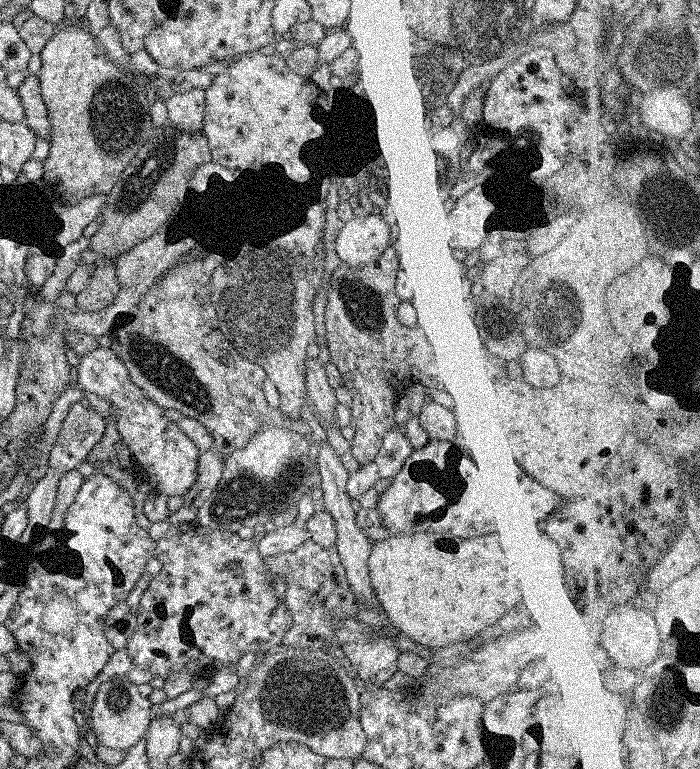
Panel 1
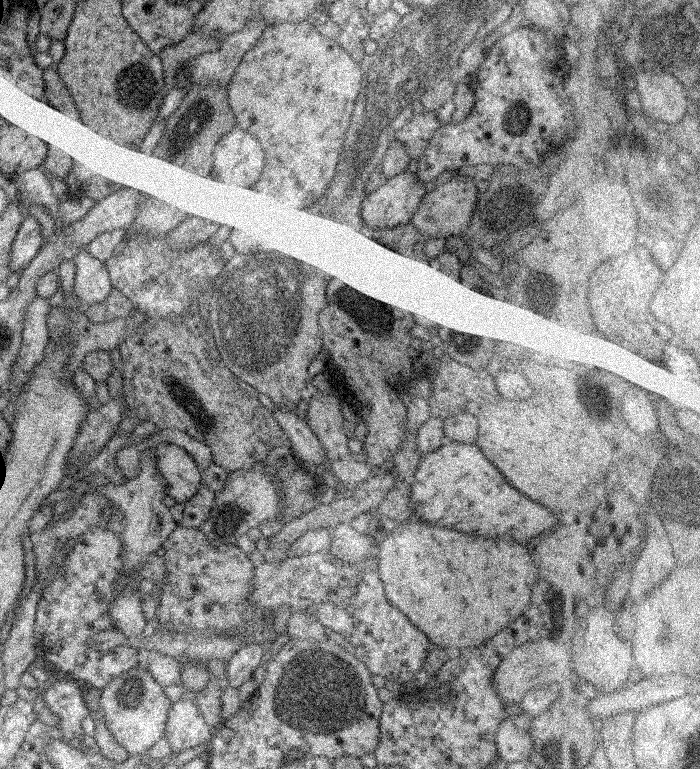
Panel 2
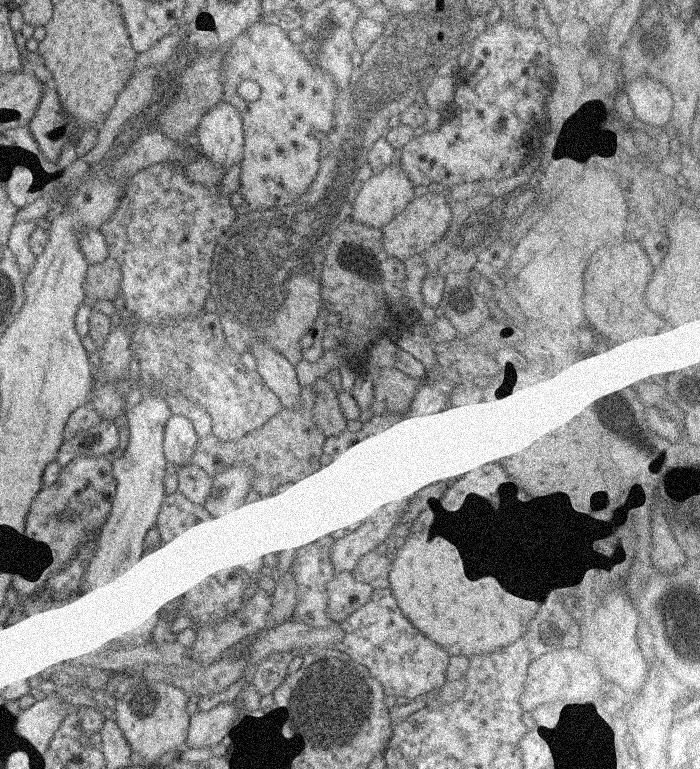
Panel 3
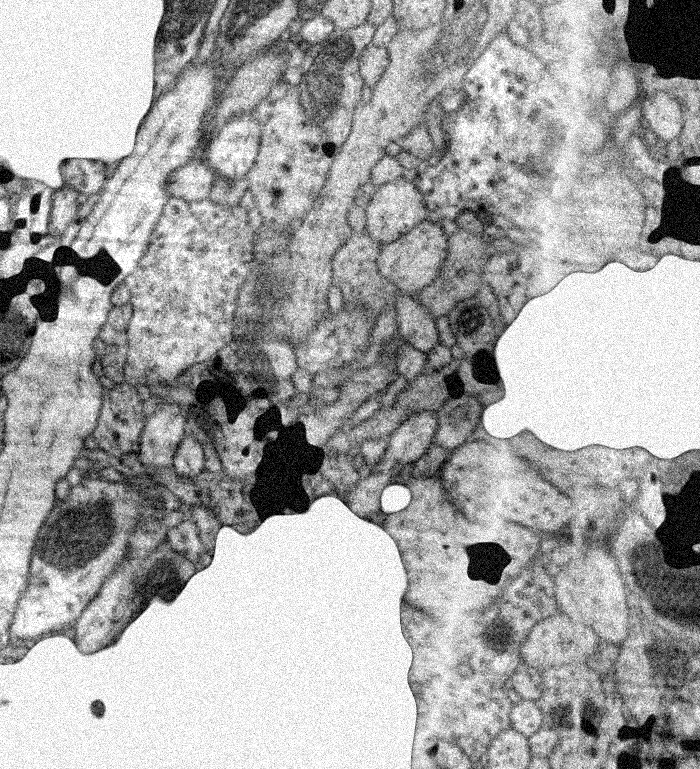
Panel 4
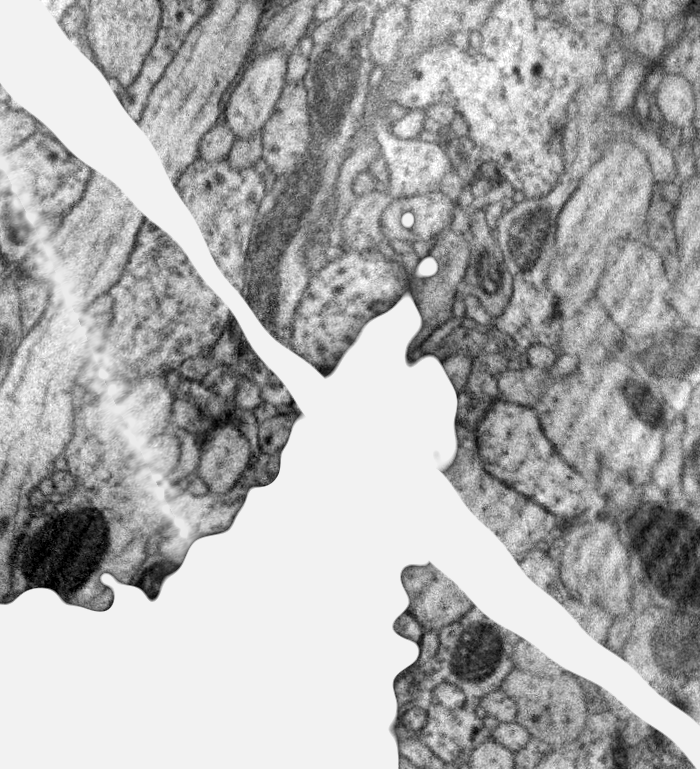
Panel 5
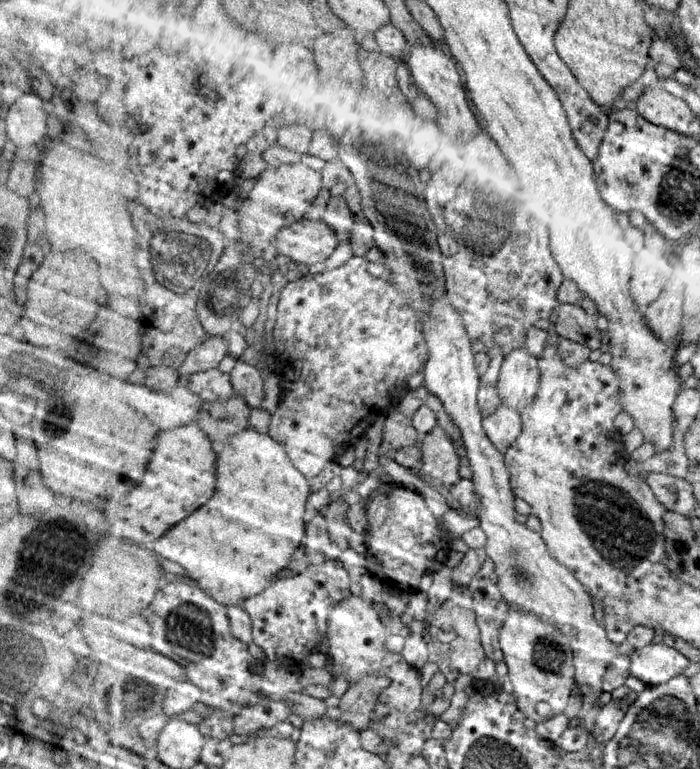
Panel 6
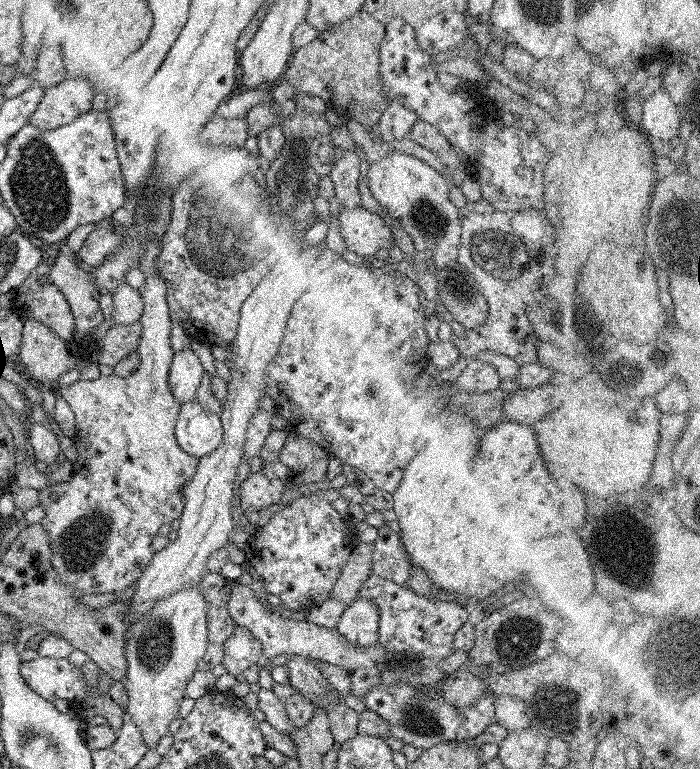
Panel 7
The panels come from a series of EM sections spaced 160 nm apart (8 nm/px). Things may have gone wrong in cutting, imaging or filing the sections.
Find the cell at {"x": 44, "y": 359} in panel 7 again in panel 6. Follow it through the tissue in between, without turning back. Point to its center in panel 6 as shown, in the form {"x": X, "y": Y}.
{"x": 663, "y": 315}

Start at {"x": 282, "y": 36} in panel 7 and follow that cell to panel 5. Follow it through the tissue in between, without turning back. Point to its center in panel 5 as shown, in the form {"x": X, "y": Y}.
{"x": 248, "y": 109}

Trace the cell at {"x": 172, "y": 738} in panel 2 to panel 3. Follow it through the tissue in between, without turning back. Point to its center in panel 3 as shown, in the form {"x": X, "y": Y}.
{"x": 207, "y": 729}

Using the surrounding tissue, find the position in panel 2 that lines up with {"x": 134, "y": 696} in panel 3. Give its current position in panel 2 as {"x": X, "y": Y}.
{"x": 118, "y": 683}

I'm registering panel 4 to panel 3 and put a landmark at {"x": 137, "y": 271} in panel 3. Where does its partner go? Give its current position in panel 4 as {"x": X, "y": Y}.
{"x": 148, "y": 306}

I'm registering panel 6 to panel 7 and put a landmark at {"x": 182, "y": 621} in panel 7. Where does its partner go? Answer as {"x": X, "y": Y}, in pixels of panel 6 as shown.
{"x": 517, "y": 608}

